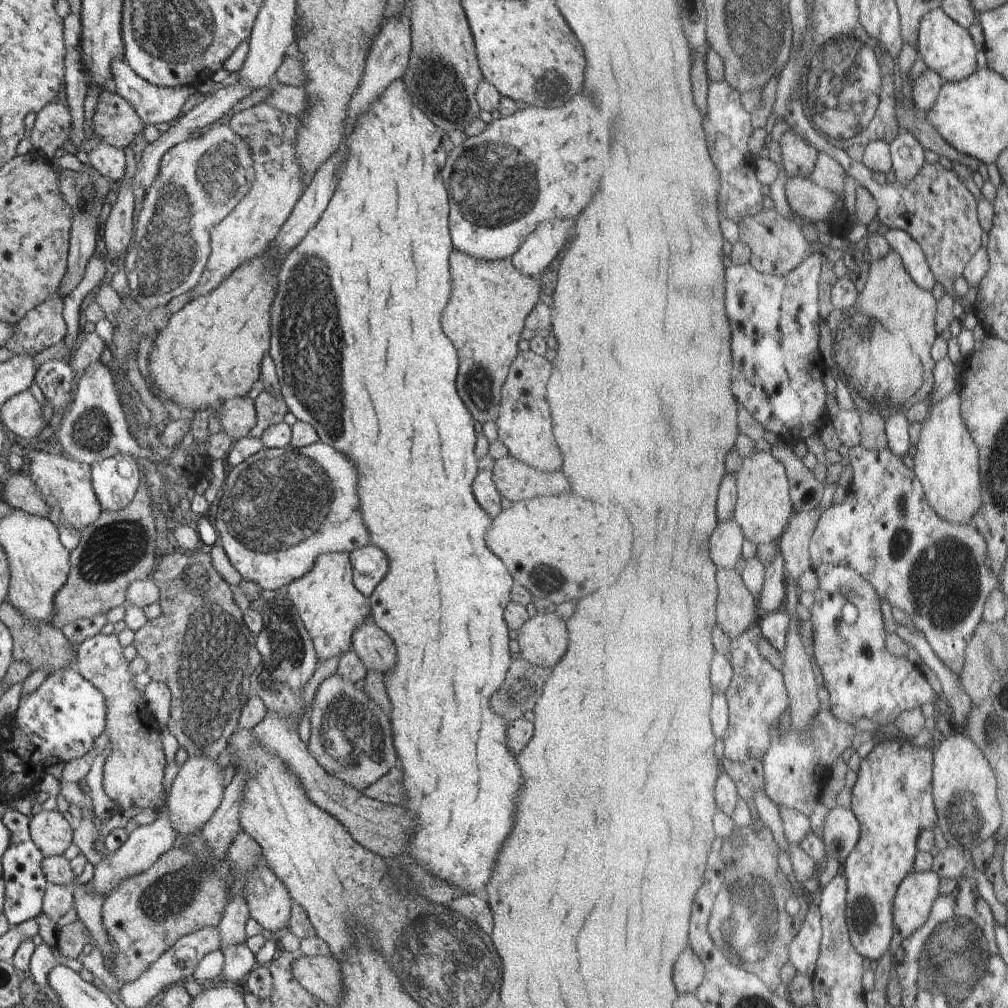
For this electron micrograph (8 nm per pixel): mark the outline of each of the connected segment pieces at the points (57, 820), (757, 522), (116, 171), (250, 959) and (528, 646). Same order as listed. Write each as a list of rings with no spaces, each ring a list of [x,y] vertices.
[[[42,809],[30,817],[30,836],[42,854],[45,857],[64,855],[72,844],[73,830],[67,820],[68,816],[57,810]]]
[[[757,450],[744,459],[738,475],[740,498],[735,520],[745,528],[750,540],[758,544],[774,543],[788,532],[797,513],[786,464],[782,464],[774,454]]]
[[[101,142],[90,150],[88,157],[95,174],[102,174],[113,184],[122,179],[126,166],[124,149]]]
[[[246,941],[222,948],[224,964],[220,982],[232,984],[244,980],[247,974],[257,966],[255,954],[250,951]]]
[[[556,612],[538,613],[518,630],[520,658],[535,669],[552,668],[568,648],[568,630]]]

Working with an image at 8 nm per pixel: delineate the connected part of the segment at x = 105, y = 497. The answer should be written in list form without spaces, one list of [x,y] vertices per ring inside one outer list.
[[[117,454],[91,465],[92,486],[103,511],[122,510],[134,500],[143,472],[135,459]]]

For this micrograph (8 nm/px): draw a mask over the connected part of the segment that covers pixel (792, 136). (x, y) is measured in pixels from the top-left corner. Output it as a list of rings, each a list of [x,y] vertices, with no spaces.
[[[792,129],[785,133],[780,143],[784,152],[786,171],[791,176],[812,176],[821,158],[822,150]]]

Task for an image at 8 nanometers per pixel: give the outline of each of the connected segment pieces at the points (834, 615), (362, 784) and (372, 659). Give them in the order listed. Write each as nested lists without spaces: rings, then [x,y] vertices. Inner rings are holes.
[[[824,563],[816,568],[820,578],[820,588],[815,596],[816,601],[811,608],[811,622],[814,628],[814,655],[818,659],[820,670],[825,674],[827,690],[831,694],[831,711],[843,721],[855,724],[862,718],[869,718],[880,723],[884,728],[888,724],[897,724],[900,715],[915,708],[936,703],[940,693],[936,692],[934,684],[924,676],[923,669],[914,664],[908,657],[896,656],[888,650],[888,628],[886,616],[882,608],[880,591],[857,568]],[[842,586],[851,587],[850,597],[842,594]],[[848,602],[854,603],[860,610],[855,623],[844,620],[844,608]]]
[[[337,672],[323,680],[318,687],[312,707],[306,715],[306,720],[311,729],[308,742],[310,754],[332,776],[343,780],[344,783],[363,791],[372,783],[375,783],[386,770],[390,770],[396,762],[396,750],[392,746],[392,732],[390,732],[390,720],[380,710],[376,702],[372,702],[363,690],[354,687],[354,680],[350,681],[340,677]]]
[[[370,617],[354,631],[353,650],[367,670],[386,674],[396,664],[394,642]]]

